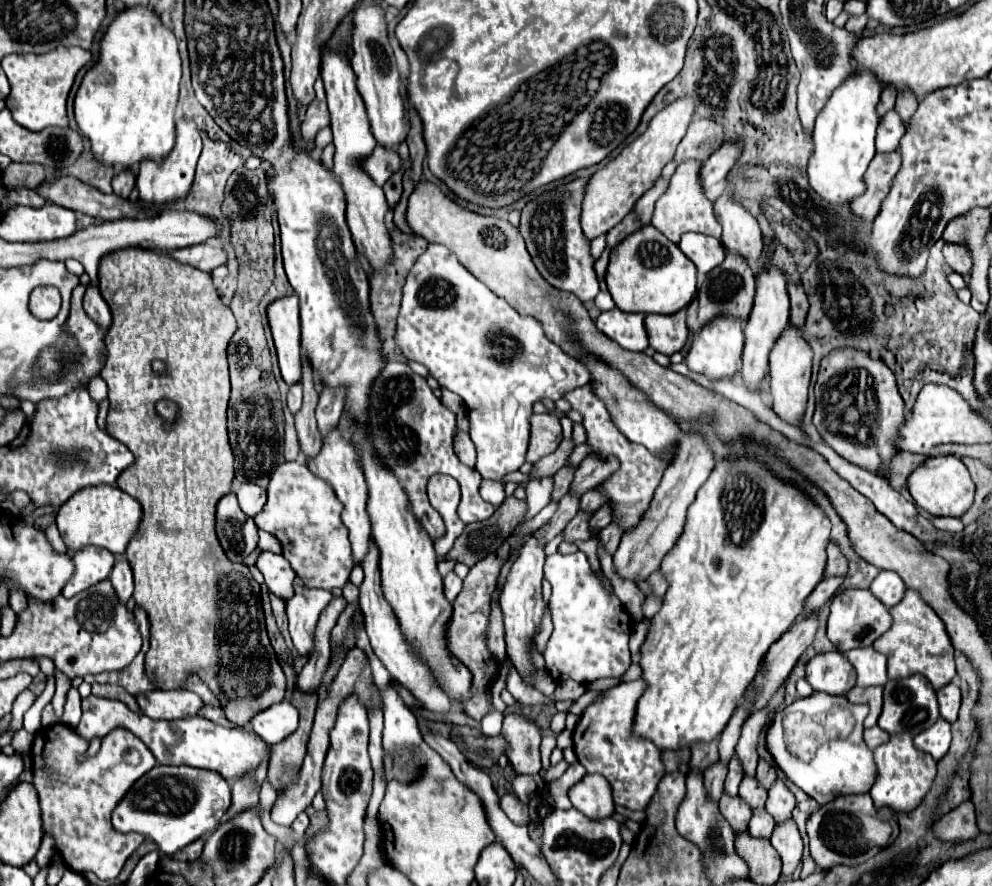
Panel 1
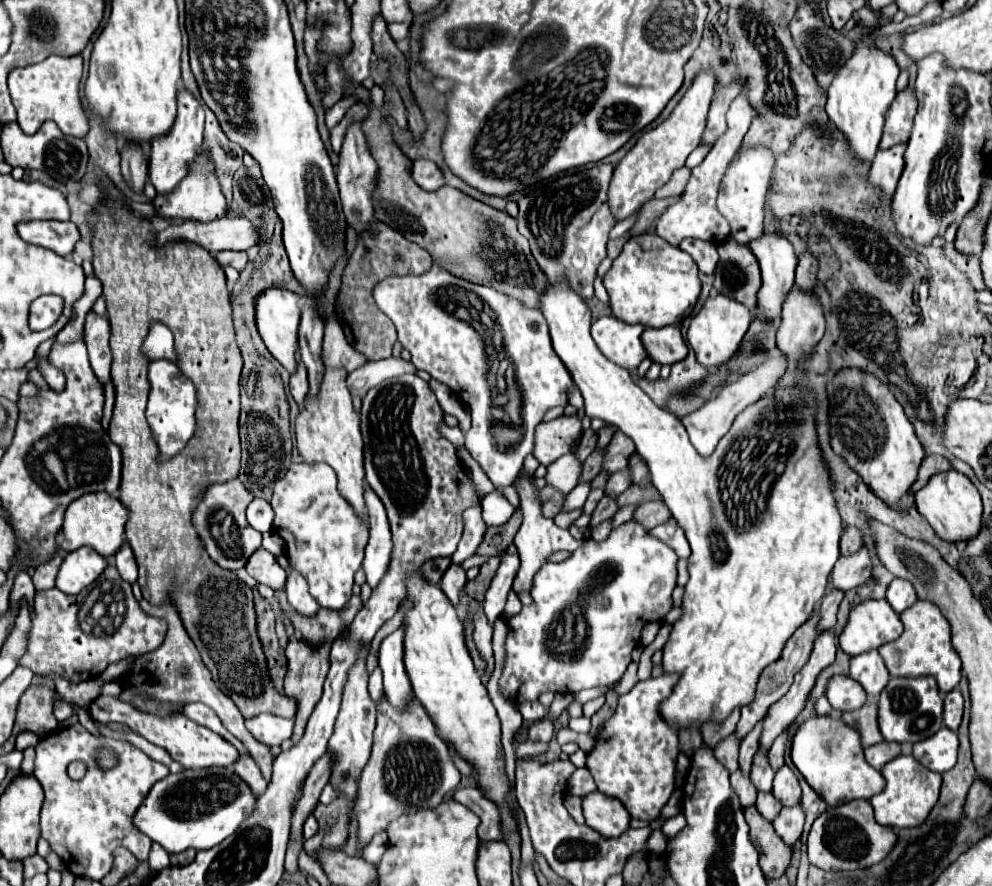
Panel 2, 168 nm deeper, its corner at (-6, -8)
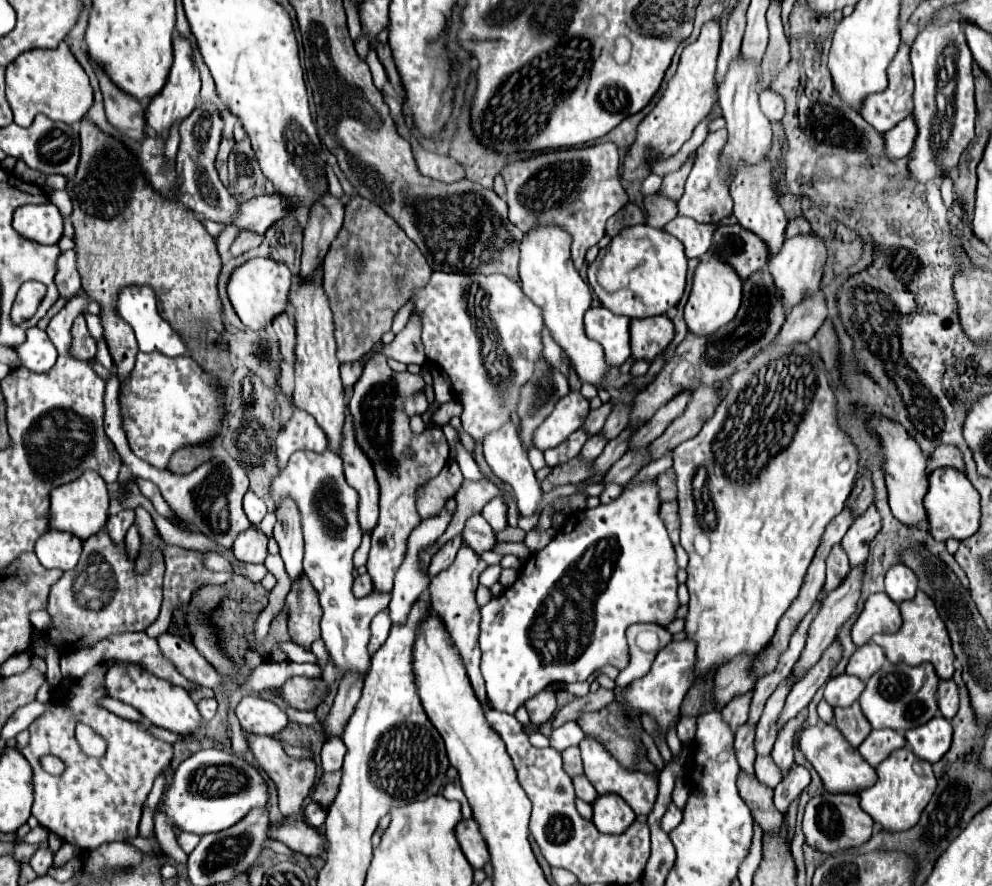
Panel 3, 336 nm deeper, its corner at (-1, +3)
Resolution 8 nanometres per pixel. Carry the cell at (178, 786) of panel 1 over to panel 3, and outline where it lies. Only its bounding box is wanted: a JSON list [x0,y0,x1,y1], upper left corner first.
[155,747,267,835]

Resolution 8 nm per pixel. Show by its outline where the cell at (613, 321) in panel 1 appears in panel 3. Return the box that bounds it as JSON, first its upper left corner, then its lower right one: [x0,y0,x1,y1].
[585,307,631,367]

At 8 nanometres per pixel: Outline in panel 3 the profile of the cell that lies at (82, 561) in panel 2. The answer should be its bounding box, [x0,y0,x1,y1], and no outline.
[35,529,83,571]

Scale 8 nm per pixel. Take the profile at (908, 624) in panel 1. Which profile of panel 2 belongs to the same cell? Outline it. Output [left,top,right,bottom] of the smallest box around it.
[878,600,960,694]

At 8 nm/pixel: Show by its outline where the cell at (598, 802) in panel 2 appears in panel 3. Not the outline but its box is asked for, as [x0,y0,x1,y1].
[593,793,633,833]

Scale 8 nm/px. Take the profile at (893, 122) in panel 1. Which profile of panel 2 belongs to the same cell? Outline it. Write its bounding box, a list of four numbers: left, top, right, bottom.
[880,86,918,150]

